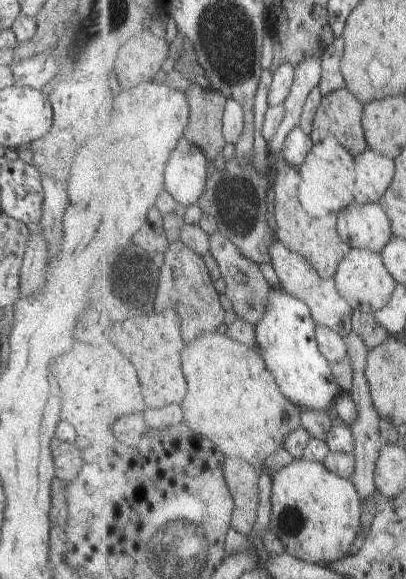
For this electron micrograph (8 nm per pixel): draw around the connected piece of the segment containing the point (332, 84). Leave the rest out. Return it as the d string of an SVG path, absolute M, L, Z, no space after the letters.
M338 37L336 42L325 52L323 59L323 79L319 89L325 95L348 87L348 81L343 75L343 57L347 53L347 38Z

